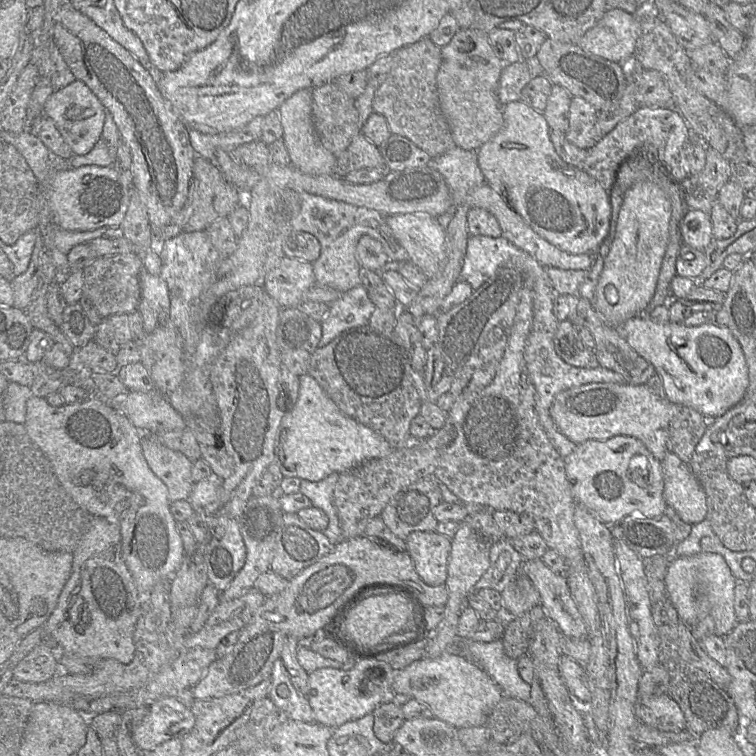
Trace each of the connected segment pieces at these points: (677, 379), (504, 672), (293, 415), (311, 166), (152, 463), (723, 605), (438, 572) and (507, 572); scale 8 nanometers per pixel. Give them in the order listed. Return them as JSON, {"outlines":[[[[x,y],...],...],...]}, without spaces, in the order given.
{"outlines":[[[[636,316],[621,326],[621,332],[629,345],[653,364],[670,402],[695,409],[706,418],[717,418],[738,404],[747,392],[745,356],[738,340],[725,326],[656,323],[649,317]]],[[[457,635],[457,638],[453,641],[453,643],[458,641],[469,649],[478,666],[480,666],[492,677],[492,679],[501,687],[506,696],[525,701],[529,700],[531,684],[525,682],[520,676],[517,667],[517,660],[510,658],[504,652],[501,639],[489,642],[479,642]]],[[[312,376],[299,377],[297,402],[284,414],[279,428],[275,462],[284,478],[319,481],[365,460],[387,456],[393,450],[381,435],[343,414]]],[[[301,89],[290,96],[277,112],[283,128],[283,142],[288,151],[291,164],[299,171],[309,175],[334,175],[336,157],[321,143],[315,130],[312,117],[313,89]]],[[[145,434],[141,440],[143,456],[151,471],[166,485],[169,500],[187,500],[194,486],[191,478],[193,462],[179,452],[162,445],[153,435]]],[[[710,552],[674,557],[664,578],[668,598],[680,618],[692,628],[701,619],[711,616],[717,624],[719,637],[725,635],[735,622],[733,596],[737,583],[737,578],[722,556]]],[[[415,531],[405,539],[419,577],[428,585],[444,584],[452,539],[436,531]]],[[[507,537],[490,547],[489,558],[489,568],[476,582],[471,592],[491,588],[501,593],[520,572],[522,556],[512,547]]]]}

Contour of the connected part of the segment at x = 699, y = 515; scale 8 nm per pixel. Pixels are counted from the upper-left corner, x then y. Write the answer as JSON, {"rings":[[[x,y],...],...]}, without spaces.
{"rings":[[[668,452],[660,462],[664,479],[663,496],[667,507],[672,508],[683,522],[690,525],[704,520],[707,514],[706,494],[688,465],[672,452]]]}

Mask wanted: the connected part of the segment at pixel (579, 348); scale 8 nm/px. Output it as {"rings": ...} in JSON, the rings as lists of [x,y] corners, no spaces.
{"rings":[[[569,320],[560,321],[555,337],[556,353],[566,363],[585,368],[596,368],[599,362],[595,349],[584,345],[577,334],[577,326]]]}

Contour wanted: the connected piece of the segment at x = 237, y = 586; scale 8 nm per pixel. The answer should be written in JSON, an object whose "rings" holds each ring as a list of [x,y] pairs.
{"rings":[[[279,492],[276,495],[252,496],[247,501],[241,514],[236,518],[246,547],[245,563],[227,588],[221,592],[221,599],[233,600],[243,596],[254,589],[254,583],[261,574],[270,570],[283,513],[279,502]]]}

